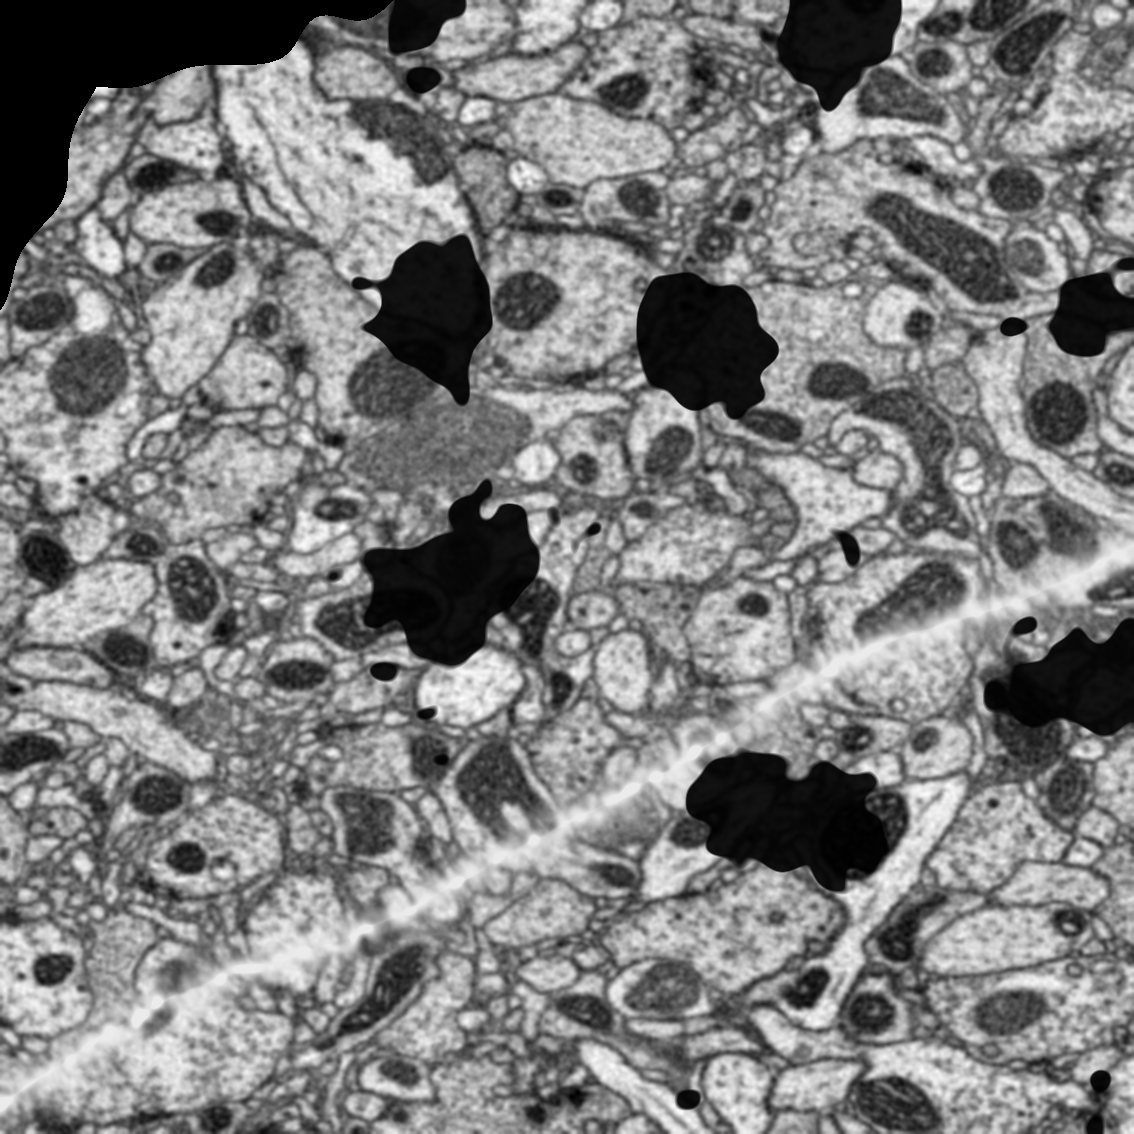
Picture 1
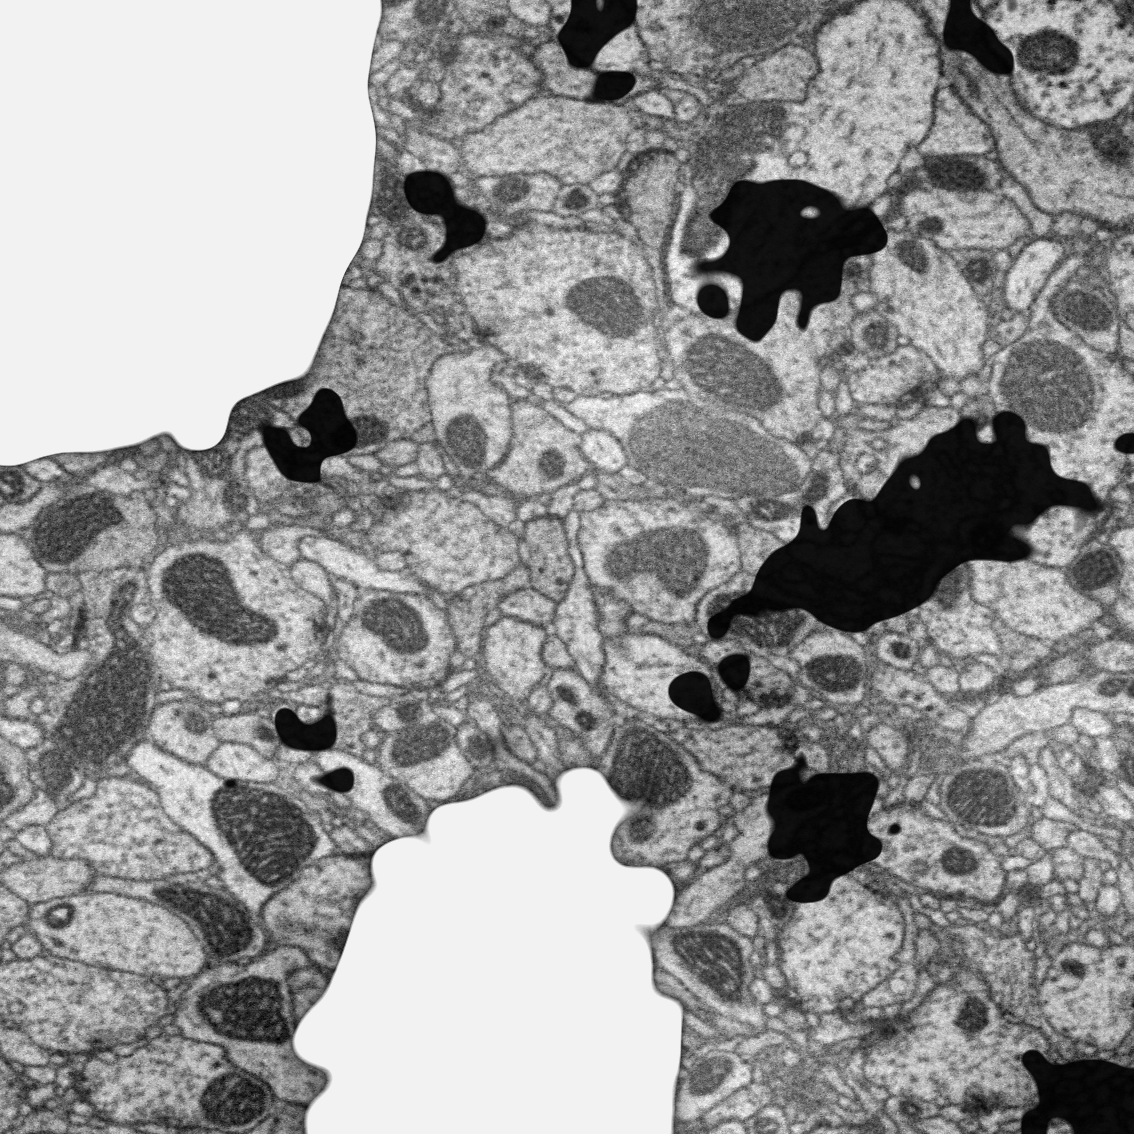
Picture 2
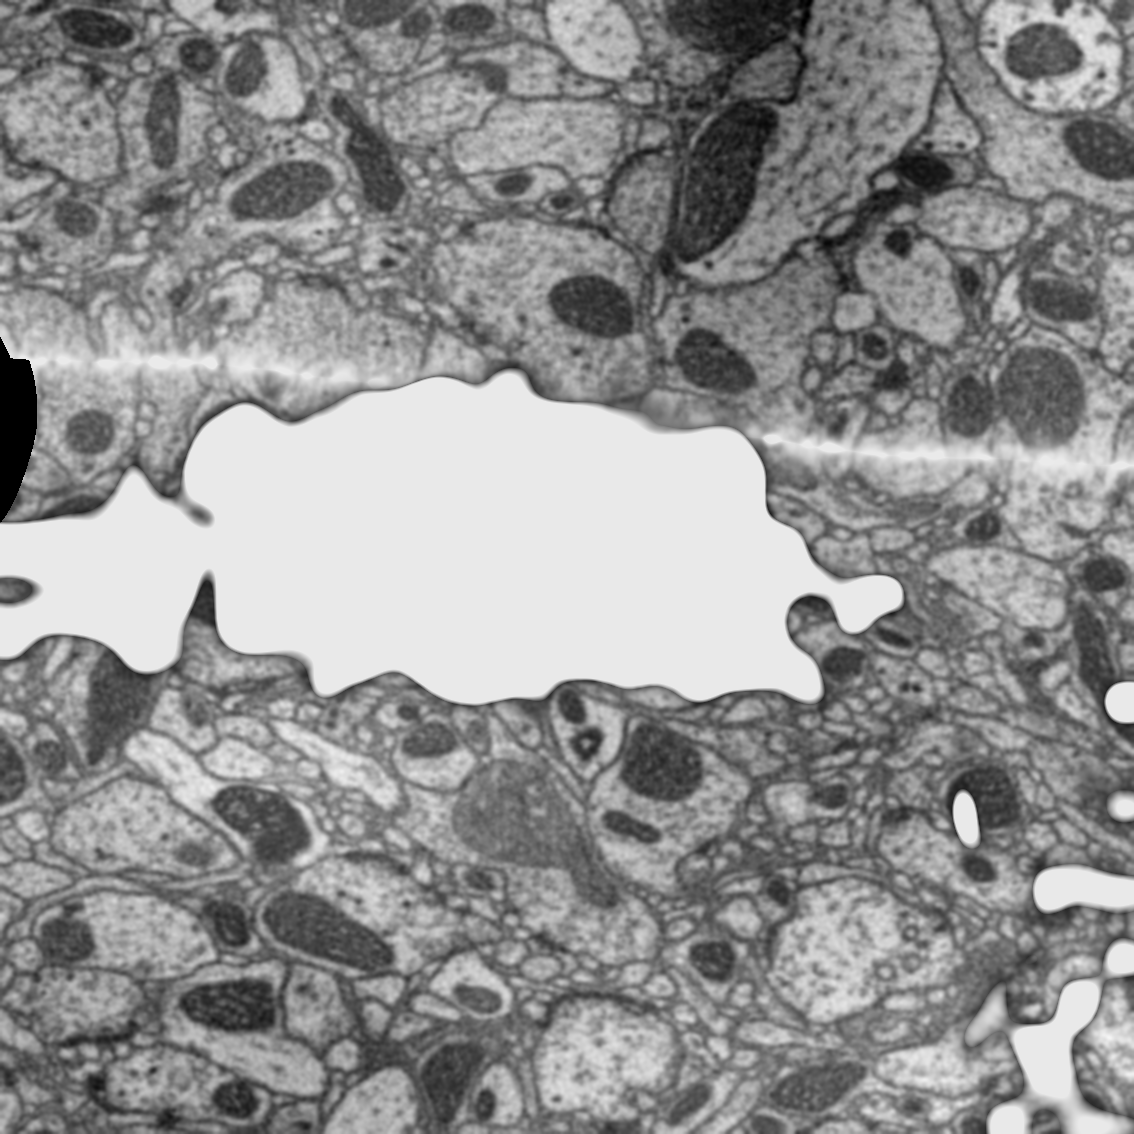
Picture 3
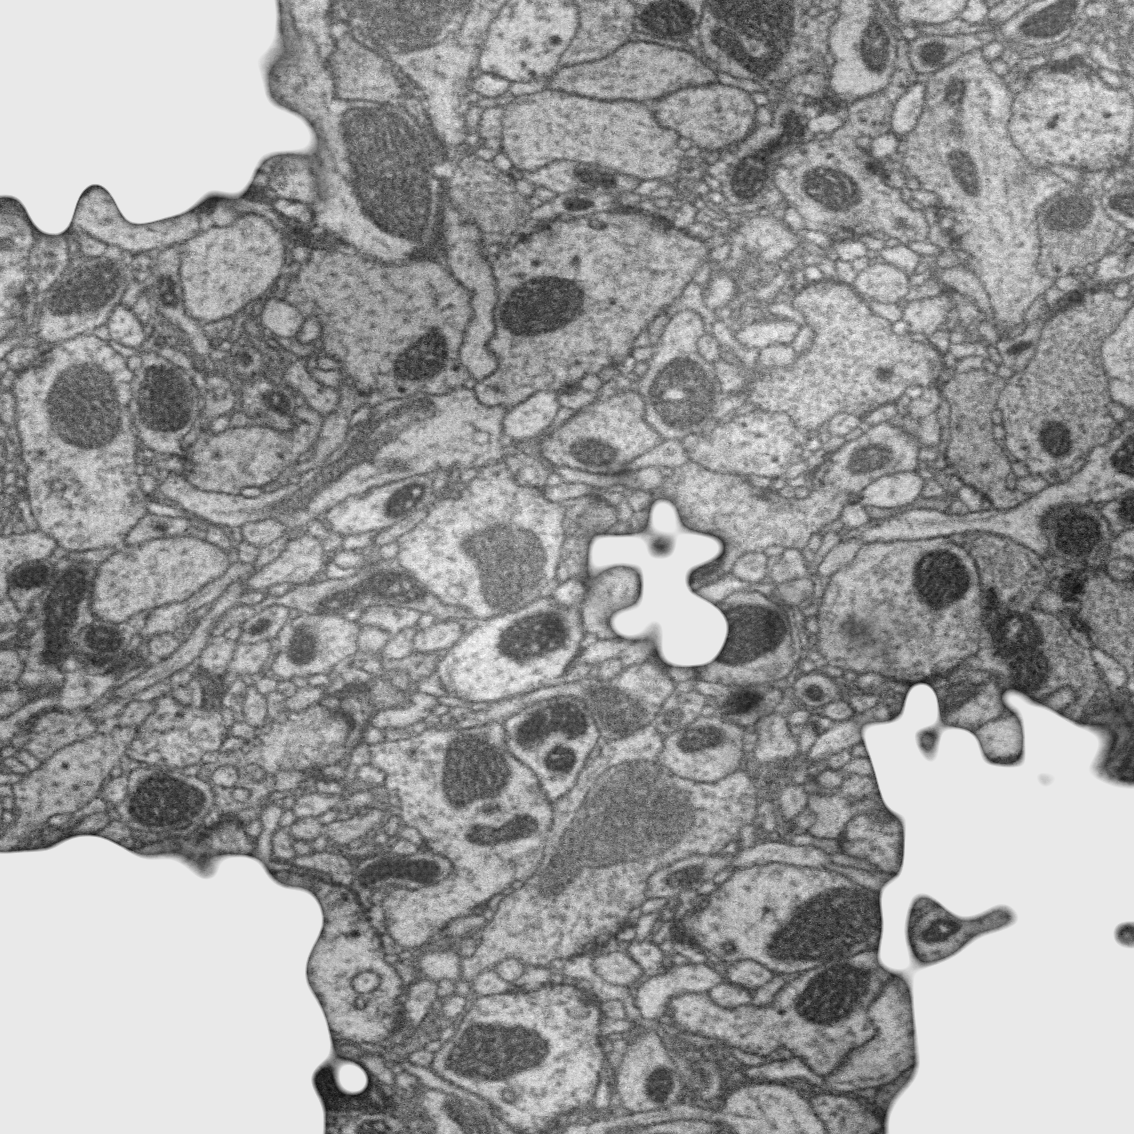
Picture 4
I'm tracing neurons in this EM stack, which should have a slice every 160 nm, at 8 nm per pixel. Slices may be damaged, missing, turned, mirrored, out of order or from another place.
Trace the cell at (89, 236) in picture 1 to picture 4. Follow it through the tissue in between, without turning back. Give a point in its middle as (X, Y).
(123, 328)

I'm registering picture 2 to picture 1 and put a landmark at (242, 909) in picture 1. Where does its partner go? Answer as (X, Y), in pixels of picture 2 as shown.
(898, 912)

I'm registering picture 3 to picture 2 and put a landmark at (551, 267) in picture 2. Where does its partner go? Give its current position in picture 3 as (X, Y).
(544, 266)

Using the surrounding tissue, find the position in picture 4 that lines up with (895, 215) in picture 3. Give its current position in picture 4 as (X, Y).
(231, 216)

